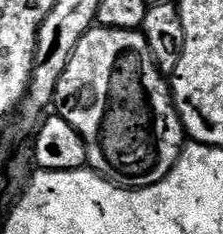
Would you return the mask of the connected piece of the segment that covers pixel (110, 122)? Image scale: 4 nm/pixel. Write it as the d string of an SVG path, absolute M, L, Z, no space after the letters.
M91 27L80 45L72 53L60 81L56 85L53 110L80 133L86 143L86 161L89 170L95 171L117 187L137 189L156 185L176 165L188 136L182 127L174 95L167 76L162 74L154 60L152 49L141 30Z

